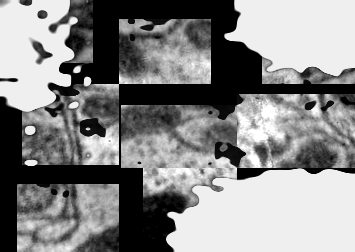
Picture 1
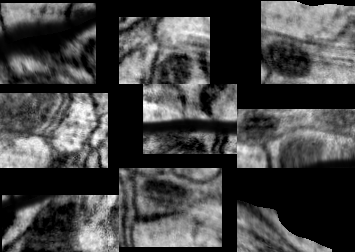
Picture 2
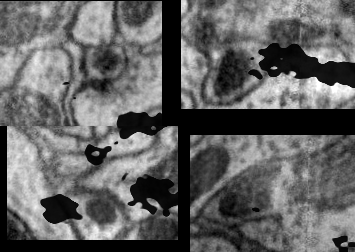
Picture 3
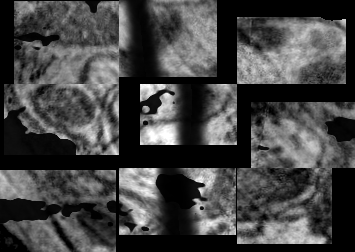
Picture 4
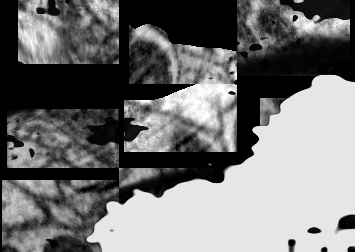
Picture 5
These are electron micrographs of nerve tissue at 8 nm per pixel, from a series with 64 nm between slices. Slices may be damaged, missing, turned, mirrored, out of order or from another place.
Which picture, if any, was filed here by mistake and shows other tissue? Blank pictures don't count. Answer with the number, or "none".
none

